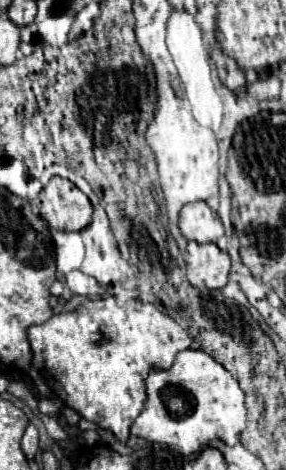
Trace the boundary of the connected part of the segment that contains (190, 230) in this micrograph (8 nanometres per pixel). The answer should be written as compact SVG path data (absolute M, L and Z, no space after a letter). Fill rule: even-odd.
M198 200L186 204L180 210L180 232L186 240L194 240L198 244L210 244L224 234L224 226L220 218L210 210L210 206Z

